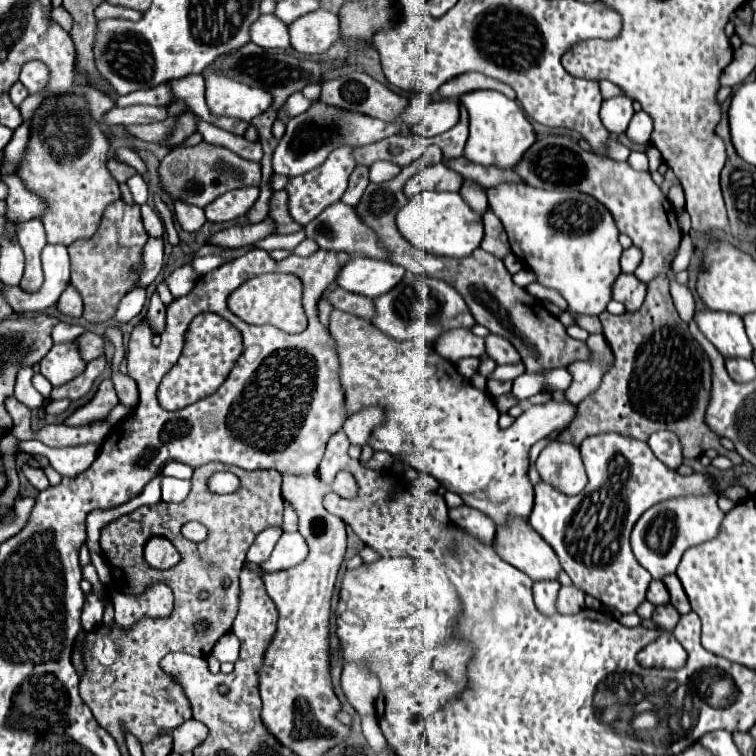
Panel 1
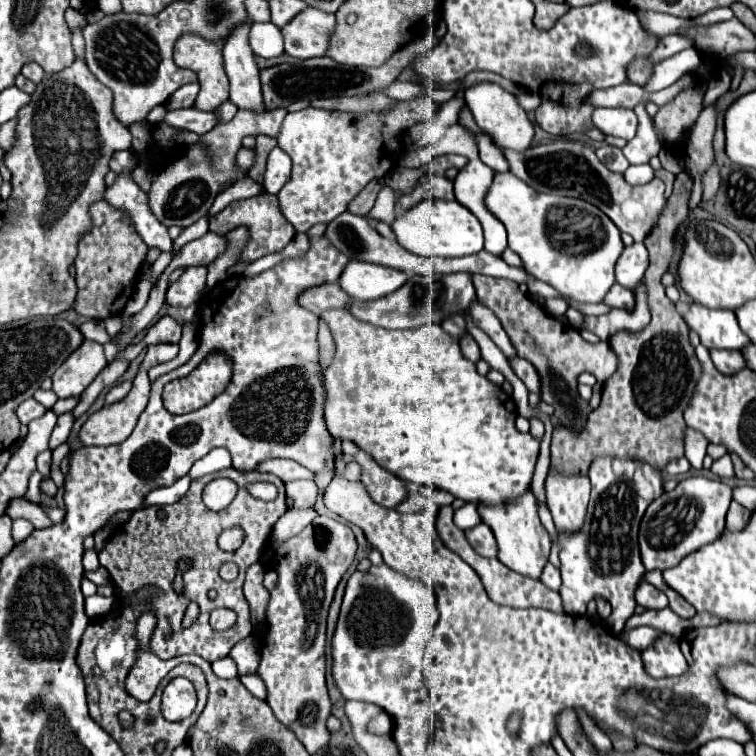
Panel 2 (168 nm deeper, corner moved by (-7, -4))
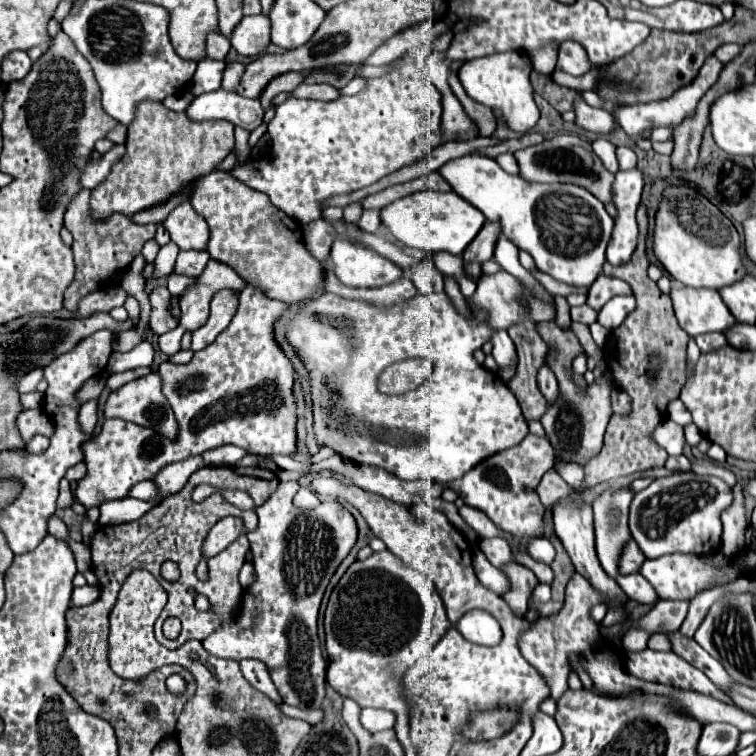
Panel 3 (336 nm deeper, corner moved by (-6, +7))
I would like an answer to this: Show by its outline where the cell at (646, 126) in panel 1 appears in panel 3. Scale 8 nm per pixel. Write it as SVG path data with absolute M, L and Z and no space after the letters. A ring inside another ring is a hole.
M628 146L616 148L616 158L618 158L620 170L632 170L632 168L636 168L636 154L634 154L632 148L628 148Z

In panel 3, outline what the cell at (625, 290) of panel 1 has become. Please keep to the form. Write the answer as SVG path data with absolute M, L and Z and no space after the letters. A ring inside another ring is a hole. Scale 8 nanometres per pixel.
M600 274L594 284L590 286L590 292L588 292L588 300L586 304L590 308L594 308L596 312L602 310L602 306L614 298L614 296L620 296L620 294L632 294L632 288L628 282L620 280L620 278L610 278L610 276L604 276Z

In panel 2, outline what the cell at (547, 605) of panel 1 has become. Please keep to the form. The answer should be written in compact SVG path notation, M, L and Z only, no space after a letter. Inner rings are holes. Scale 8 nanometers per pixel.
M547 563L547 567L543 569L543 575L541 575L541 583L553 591L559 591L561 589L561 573L557 567L553 567L551 563Z

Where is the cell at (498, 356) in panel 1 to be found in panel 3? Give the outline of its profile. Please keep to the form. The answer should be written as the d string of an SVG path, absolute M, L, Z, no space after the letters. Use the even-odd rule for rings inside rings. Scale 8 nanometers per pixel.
M542 366L540 372L538 372L538 386L540 386L540 392L544 394L544 398L548 400L548 404L554 404L554 400L558 398L558 384L556 384L556 376L550 368Z

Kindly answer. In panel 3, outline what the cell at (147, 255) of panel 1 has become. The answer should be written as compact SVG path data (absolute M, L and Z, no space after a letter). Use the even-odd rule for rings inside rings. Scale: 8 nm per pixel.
M130 298L130 300L126 300L124 308L128 310L128 316L130 316L132 328L136 328L136 326L138 326L138 322L140 322L140 304L138 304L138 300L136 300L136 298Z

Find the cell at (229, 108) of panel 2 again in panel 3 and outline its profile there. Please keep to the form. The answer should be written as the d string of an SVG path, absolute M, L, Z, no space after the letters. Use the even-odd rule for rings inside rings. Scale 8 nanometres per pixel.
M230 62L226 66L226 72L224 72L224 78L222 78L222 88L224 90L234 90L242 78L242 72L244 72L244 64L242 62Z

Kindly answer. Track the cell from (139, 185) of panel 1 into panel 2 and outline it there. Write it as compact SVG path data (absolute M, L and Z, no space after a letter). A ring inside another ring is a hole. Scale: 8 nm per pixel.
M121 173L117 177L117 181L105 191L105 201L113 207L123 207L131 215L135 229L149 247L159 247L161 251L173 249L173 241L167 233L167 227L163 227L161 221L153 215L147 193L131 181L129 173Z

